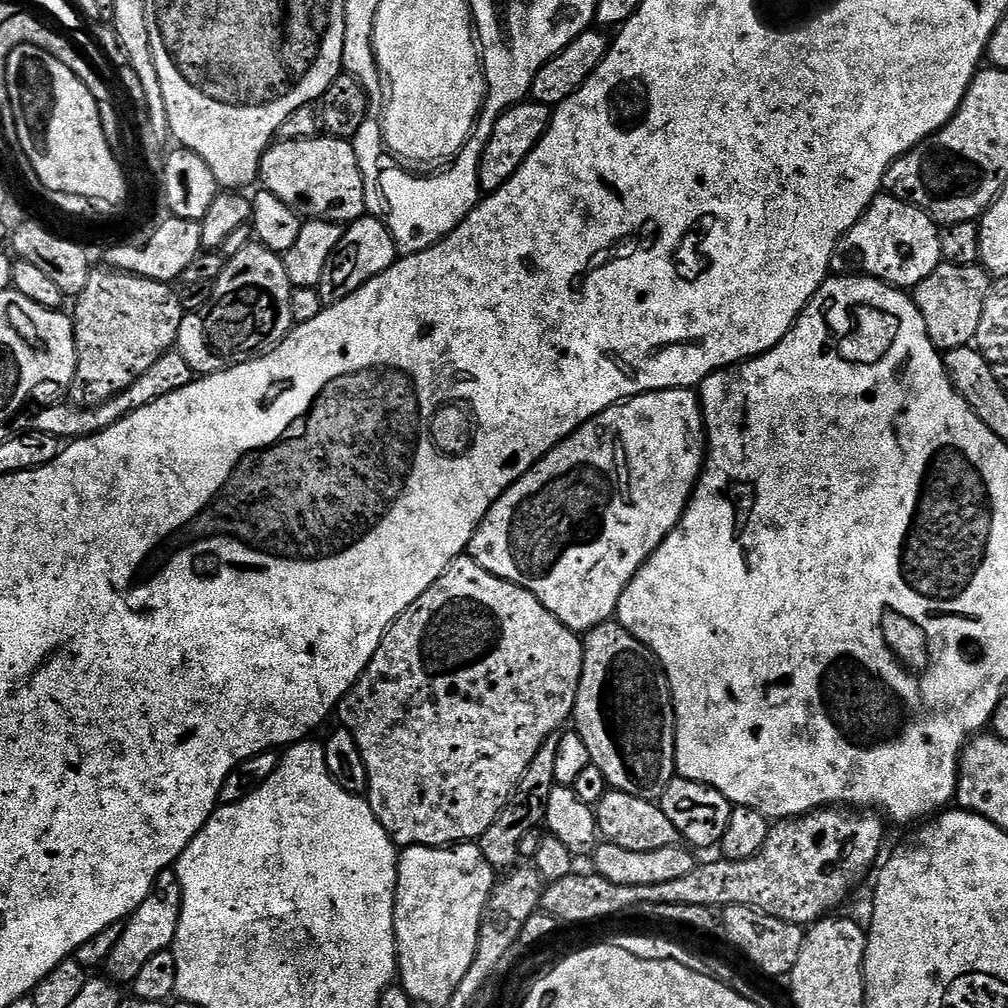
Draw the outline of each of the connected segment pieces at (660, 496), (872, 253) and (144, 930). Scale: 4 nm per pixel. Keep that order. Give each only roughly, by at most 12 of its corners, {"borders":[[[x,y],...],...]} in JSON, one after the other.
{"borders":[[[700,397],[593,416],[467,555],[586,634],[682,518]],[[877,195],[840,239],[836,274],[915,290],[942,262],[941,229]],[[161,872],[132,911],[102,968],[131,985],[143,964],[171,949],[183,893]]]}

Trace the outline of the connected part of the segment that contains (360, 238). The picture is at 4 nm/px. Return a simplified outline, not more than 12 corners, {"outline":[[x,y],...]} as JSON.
{"outline":[[365,214],[345,227],[320,279],[337,304],[398,259],[390,230]]}

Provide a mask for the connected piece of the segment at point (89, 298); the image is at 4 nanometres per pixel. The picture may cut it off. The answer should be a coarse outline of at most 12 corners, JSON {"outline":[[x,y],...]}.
{"outline":[[93,270],[70,312],[77,405],[173,351],[172,284]]}

